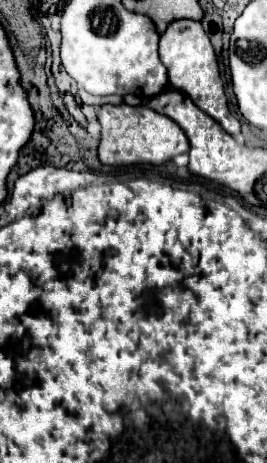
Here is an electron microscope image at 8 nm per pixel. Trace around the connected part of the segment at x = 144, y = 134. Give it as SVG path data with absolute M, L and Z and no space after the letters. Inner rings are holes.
M106 104L98 112L98 122L102 124L102 140L98 146L98 156L100 156L100 162L108 166L162 164L190 150L184 130L174 120L170 120L164 114L154 112L148 106Z

